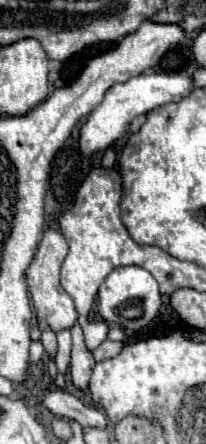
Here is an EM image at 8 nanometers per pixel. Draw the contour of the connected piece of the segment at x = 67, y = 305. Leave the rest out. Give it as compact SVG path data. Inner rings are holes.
M47 229L43 233L43 239L39 243L39 251L35 255L35 261L31 263L31 267L27 269L27 285L29 285L29 293L33 299L33 309L37 315L37 327L41 331L51 329L51 331L61 331L61 329L71 329L73 323L77 321L77 309L73 299L65 293L65 289L59 285L59 269L67 257L69 245L65 241L65 237L55 231L55 229Z

